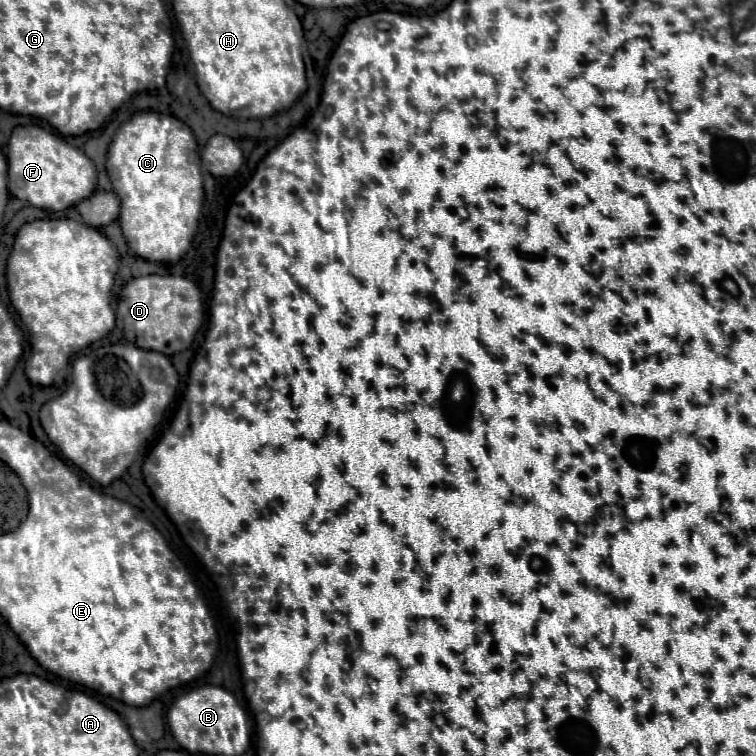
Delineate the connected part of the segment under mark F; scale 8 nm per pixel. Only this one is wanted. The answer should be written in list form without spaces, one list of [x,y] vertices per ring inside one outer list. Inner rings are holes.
[[[37,125],[15,127],[7,145],[7,163],[9,163],[9,193],[21,201],[29,201],[39,209],[63,211],[85,197],[95,189],[95,165],[93,161],[77,147],[69,145],[63,137],[49,133]]]

